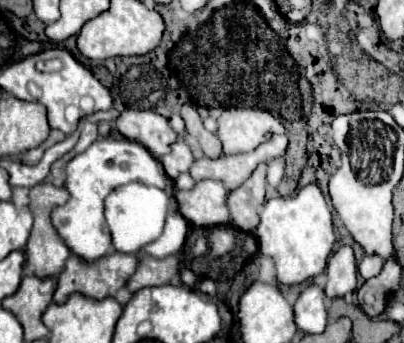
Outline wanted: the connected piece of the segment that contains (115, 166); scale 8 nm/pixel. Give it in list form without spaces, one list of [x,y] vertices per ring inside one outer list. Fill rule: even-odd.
[[[100,138],[86,152],[74,156],[66,164],[66,190],[70,192],[70,200],[52,212],[52,224],[72,254],[80,256],[84,262],[94,262],[112,252],[112,246],[104,246],[104,232],[98,220],[104,218],[104,198],[114,188],[130,182],[144,182],[158,188],[168,188],[168,192],[172,192],[172,182],[162,164],[134,140]]]

